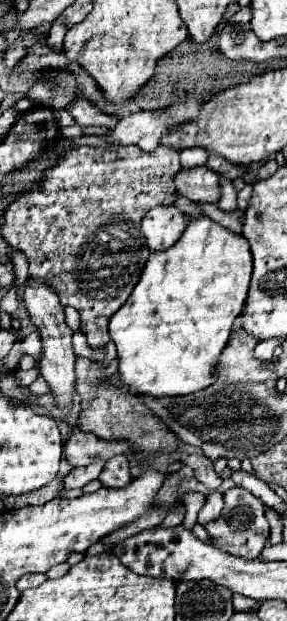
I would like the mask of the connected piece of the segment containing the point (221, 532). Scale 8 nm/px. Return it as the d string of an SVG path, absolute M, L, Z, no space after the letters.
M232 487L224 493L224 509L222 515L206 525L206 531L210 533L212 541L226 553L234 553L236 557L242 559L258 559L260 551L264 549L266 541L268 541L268 521L264 517L264 503L260 499L256 499L250 491L240 489L240 487Z

